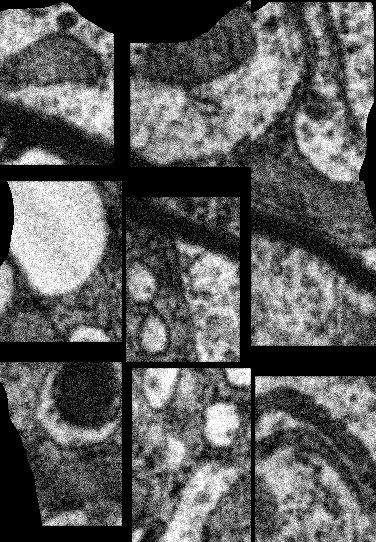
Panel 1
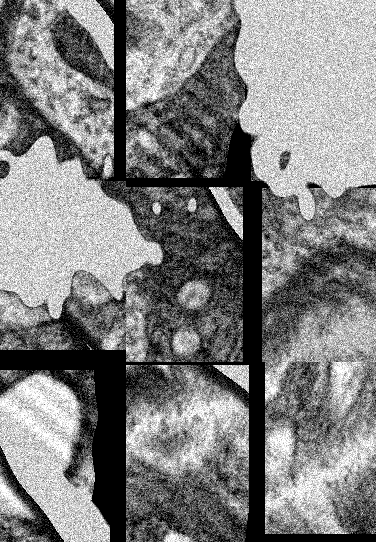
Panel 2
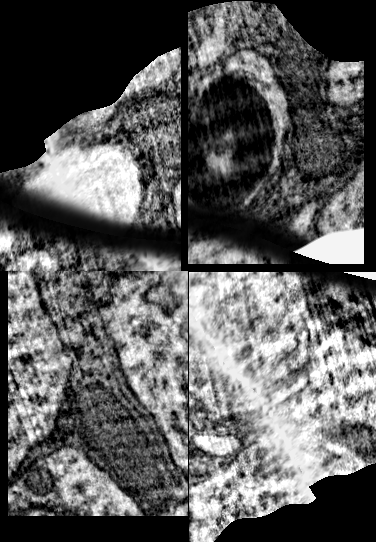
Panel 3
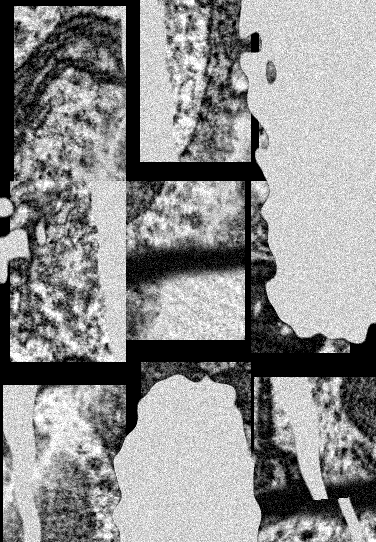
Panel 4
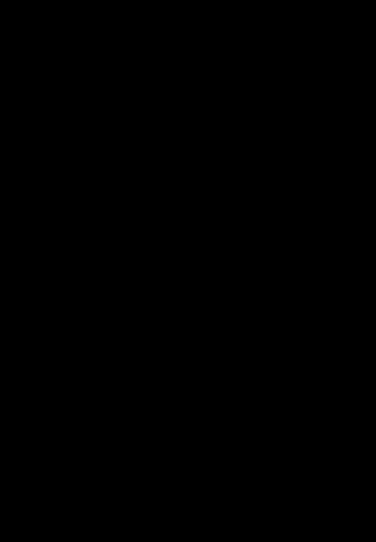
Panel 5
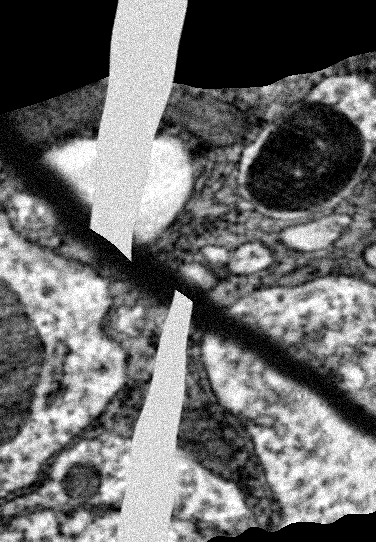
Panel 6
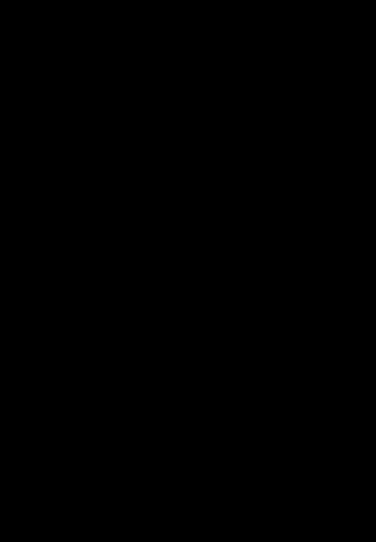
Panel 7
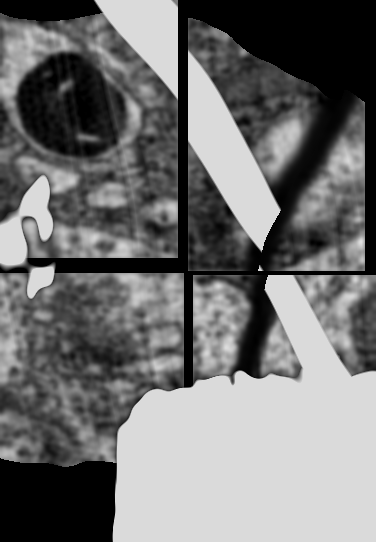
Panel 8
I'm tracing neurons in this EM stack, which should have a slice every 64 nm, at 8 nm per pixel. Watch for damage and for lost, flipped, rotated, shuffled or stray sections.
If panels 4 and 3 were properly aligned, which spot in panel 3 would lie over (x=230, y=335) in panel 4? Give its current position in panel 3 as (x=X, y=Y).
(x=82, y=166)

